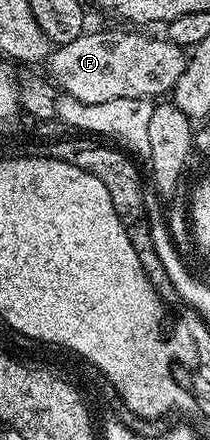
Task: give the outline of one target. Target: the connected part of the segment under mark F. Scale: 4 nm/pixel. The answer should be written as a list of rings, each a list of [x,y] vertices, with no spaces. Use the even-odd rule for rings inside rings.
[[[88,30],[82,35],[78,35],[73,41],[62,44],[58,49],[52,50],[49,60],[49,68],[51,67],[50,78],[57,84],[60,92],[68,91],[66,94],[72,99],[81,101],[88,108],[98,103],[104,103],[105,101],[117,101],[118,99],[149,99],[154,100],[155,95],[166,96],[168,93],[175,90],[177,81],[181,77],[181,73],[187,68],[188,56],[185,51],[182,51],[175,43],[166,43],[163,39],[150,39],[147,35],[138,35],[135,31],[91,31]]]

